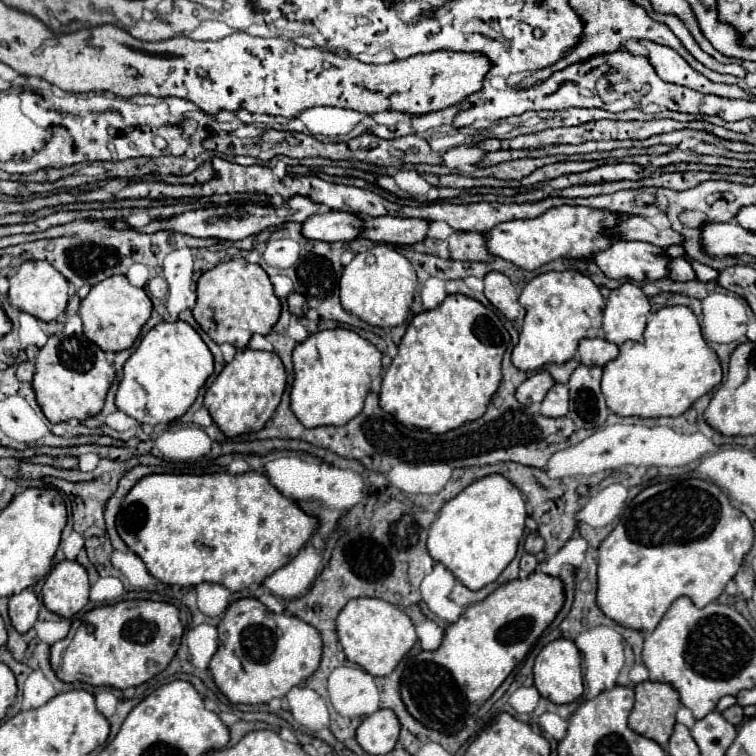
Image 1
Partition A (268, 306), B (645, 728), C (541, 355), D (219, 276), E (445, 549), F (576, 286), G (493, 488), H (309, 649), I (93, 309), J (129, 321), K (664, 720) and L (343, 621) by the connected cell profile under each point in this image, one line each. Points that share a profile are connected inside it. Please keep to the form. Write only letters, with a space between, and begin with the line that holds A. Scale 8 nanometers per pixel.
A D
B K
C F
E G
H
I J
L

